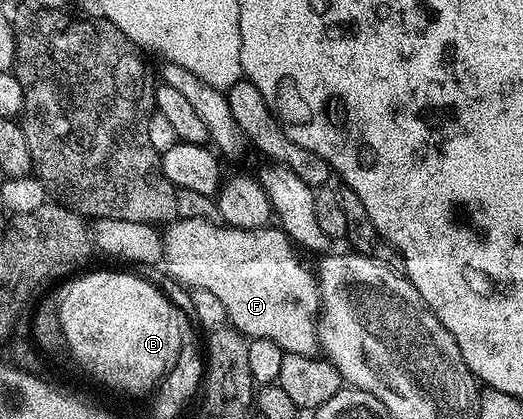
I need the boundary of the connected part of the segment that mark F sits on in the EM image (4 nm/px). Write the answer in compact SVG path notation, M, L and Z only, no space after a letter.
M178 218L174 223L166 224L162 237L162 262L167 263L168 273L187 289L206 289L218 297L221 305L225 305L228 324L236 331L248 340L272 339L284 353L316 354L319 347L319 286L312 270L310 273L295 257L296 250L286 232L275 225L246 231L200 219Z

